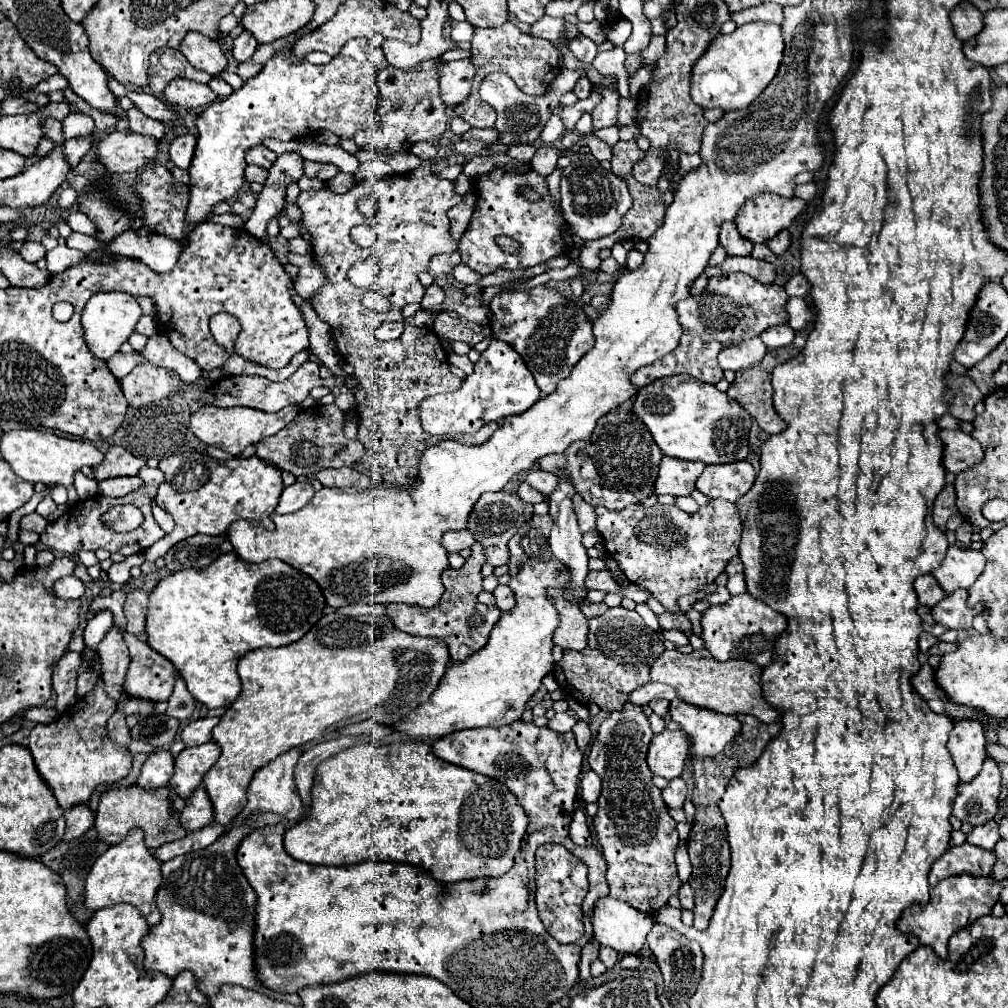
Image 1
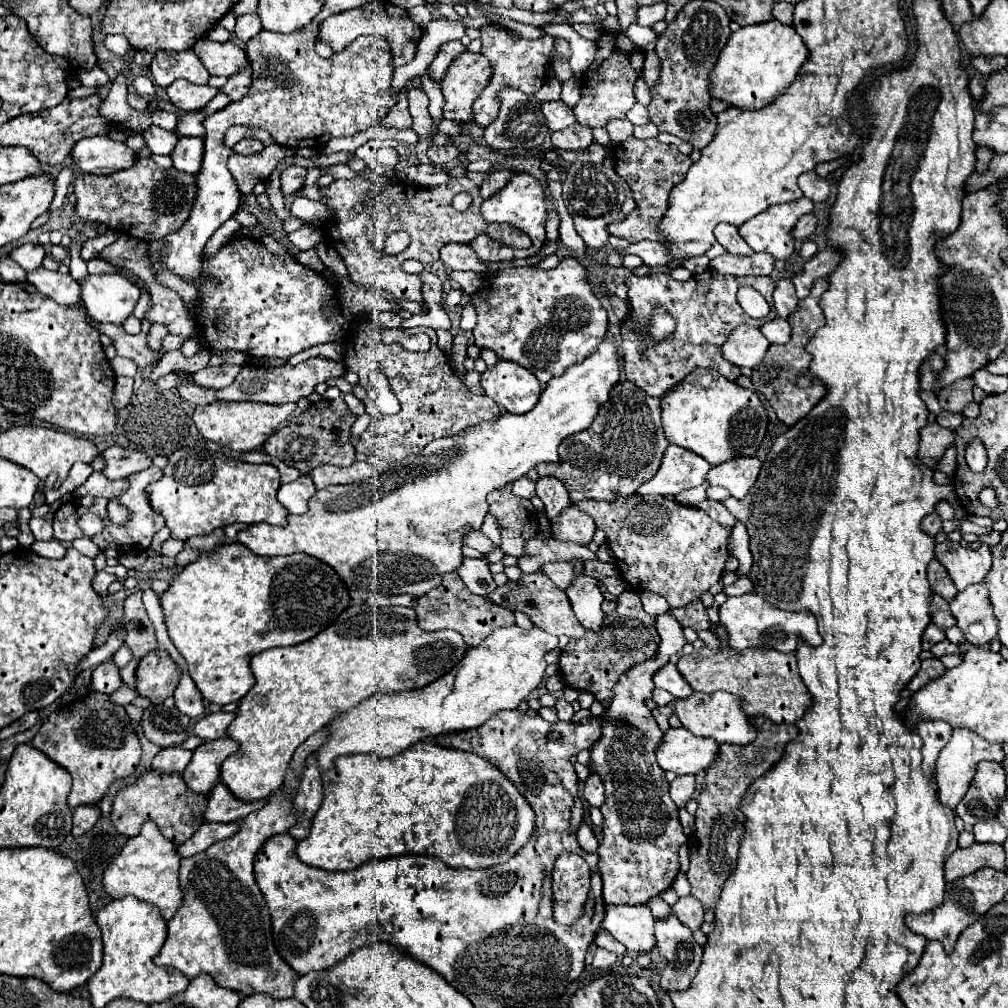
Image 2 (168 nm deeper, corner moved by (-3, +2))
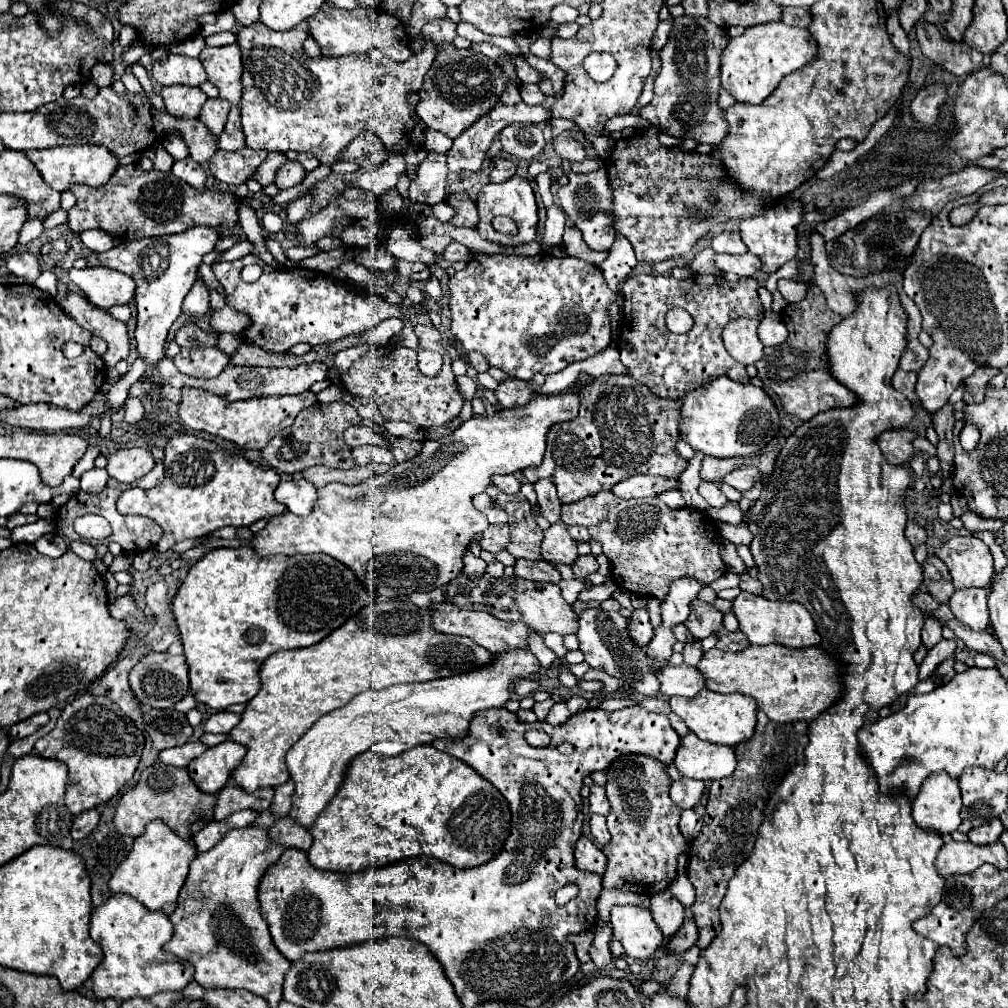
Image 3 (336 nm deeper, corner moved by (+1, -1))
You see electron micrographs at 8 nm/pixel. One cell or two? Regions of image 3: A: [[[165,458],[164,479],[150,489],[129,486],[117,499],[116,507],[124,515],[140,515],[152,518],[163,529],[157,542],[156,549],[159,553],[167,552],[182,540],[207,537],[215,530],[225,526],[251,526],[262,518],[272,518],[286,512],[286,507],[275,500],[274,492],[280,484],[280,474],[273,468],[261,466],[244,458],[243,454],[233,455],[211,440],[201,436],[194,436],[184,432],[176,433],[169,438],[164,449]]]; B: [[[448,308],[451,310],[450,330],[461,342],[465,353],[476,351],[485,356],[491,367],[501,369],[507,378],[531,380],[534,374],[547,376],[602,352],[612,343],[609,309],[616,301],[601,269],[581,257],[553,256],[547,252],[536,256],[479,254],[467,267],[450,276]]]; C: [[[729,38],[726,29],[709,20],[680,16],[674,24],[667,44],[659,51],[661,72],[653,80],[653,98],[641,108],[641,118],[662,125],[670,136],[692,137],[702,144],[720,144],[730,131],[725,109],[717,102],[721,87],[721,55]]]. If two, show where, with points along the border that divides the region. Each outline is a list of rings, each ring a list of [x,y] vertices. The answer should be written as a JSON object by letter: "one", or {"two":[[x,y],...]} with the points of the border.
{"A":"one","B":"one","C":"one"}

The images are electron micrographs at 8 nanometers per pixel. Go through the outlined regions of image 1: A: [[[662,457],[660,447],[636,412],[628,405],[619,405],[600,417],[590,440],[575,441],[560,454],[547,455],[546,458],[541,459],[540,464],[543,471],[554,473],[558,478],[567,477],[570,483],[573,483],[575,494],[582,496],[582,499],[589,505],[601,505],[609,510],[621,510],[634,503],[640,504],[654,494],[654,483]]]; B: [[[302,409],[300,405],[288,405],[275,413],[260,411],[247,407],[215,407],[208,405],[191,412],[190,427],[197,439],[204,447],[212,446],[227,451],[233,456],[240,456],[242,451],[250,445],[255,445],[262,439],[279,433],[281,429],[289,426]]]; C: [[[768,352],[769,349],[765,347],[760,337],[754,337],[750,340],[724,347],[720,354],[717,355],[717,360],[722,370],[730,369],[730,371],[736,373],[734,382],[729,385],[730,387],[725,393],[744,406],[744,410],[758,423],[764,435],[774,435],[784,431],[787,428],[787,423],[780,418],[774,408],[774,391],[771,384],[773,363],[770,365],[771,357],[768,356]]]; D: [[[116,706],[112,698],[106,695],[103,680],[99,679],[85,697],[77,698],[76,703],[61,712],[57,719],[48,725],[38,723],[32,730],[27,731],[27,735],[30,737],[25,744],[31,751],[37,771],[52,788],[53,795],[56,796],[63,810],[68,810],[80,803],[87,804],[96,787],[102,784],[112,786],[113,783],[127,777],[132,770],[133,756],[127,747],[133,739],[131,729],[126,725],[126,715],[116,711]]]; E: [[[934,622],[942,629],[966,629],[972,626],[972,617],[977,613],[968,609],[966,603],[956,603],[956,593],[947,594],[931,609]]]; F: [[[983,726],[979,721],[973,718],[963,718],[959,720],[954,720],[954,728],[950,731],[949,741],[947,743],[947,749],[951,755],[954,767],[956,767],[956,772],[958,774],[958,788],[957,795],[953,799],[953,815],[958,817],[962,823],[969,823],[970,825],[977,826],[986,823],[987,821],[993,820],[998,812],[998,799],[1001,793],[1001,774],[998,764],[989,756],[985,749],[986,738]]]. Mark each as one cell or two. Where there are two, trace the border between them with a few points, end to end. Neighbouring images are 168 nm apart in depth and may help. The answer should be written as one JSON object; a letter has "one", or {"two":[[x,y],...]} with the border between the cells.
{"A":"one","B":"one","C":{"two":[[768,356],[765,356],[754,365],[734,371]]},"D":{"two":[[115,709],[107,718],[107,736],[113,742],[126,746]]},"E":"one","F":{"two":[[987,756],[983,760],[980,770],[968,782],[959,783]]}}

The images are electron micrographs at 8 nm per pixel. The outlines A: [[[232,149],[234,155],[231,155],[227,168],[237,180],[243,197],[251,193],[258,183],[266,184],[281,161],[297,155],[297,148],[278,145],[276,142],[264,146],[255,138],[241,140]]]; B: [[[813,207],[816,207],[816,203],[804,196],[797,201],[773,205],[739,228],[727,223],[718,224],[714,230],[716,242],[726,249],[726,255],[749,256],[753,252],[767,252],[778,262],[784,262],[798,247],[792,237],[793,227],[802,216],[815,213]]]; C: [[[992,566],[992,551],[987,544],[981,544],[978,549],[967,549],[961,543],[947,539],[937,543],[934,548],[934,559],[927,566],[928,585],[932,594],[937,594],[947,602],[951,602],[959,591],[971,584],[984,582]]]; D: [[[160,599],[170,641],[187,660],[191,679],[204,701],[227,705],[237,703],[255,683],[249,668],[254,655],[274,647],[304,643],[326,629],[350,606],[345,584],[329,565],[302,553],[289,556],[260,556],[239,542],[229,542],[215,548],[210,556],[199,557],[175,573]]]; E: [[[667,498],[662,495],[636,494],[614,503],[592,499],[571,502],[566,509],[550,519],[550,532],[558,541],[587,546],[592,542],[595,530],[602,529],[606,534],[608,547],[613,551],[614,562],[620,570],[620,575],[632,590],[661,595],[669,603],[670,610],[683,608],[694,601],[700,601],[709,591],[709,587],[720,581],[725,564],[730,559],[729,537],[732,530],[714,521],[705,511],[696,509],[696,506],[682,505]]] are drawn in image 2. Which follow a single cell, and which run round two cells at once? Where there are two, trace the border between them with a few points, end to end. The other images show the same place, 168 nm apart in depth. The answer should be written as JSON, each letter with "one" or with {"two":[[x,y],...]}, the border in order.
{"A":{"two":[[264,146],[261,151],[253,154],[234,153]]},"B":{"two":[[738,228],[740,236],[753,251]]},"C":{"two":[[934,559],[944,568],[957,592]]},"D":"one","E":{"two":[[575,504],[593,519],[596,528]]}}

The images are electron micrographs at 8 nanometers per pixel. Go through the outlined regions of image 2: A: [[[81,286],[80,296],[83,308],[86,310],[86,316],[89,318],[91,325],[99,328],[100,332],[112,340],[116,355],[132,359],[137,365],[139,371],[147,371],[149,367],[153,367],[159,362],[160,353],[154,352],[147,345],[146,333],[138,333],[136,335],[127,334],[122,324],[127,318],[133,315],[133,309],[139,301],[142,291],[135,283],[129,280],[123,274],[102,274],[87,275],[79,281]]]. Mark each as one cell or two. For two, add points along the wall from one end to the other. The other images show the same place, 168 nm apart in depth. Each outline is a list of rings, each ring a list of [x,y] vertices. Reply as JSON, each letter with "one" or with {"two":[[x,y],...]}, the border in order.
{"A":{"two":[[89,320],[91,319],[96,323],[121,325]]}}

